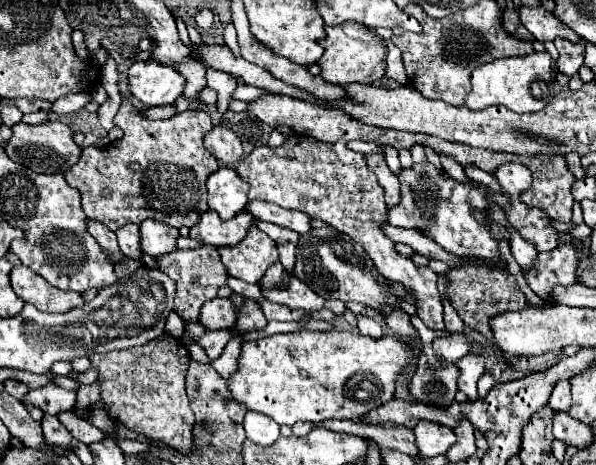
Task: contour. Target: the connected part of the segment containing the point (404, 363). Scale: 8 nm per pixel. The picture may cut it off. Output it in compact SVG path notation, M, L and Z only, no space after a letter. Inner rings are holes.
M290 332L274 334L254 342L244 342L238 358L238 372L228 380L228 386L236 400L248 406L248 410L262 412L278 424L294 426L296 422L320 422L326 418L350 420L352 414L368 414L370 410L390 402L394 398L396 380L406 376L412 368L412 358L418 358L414 344L406 344L394 336L382 336L378 340L352 332Z

